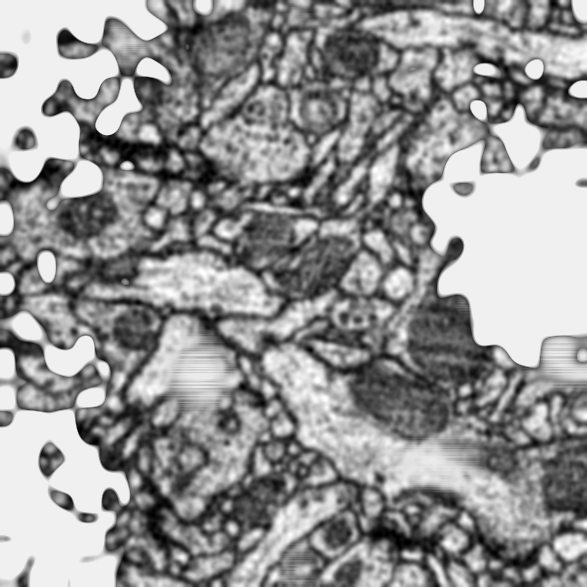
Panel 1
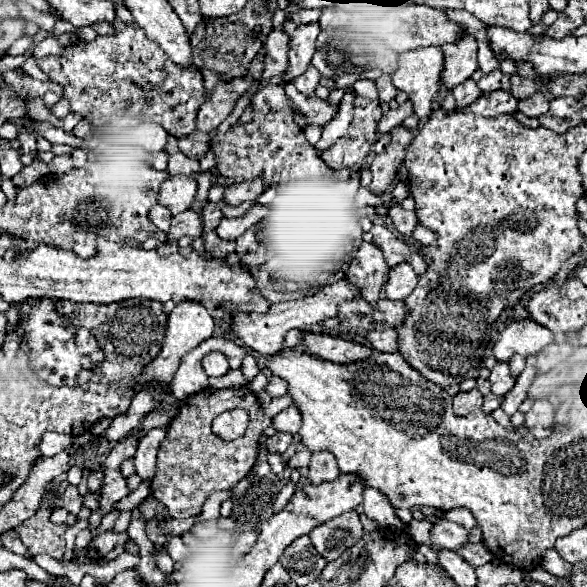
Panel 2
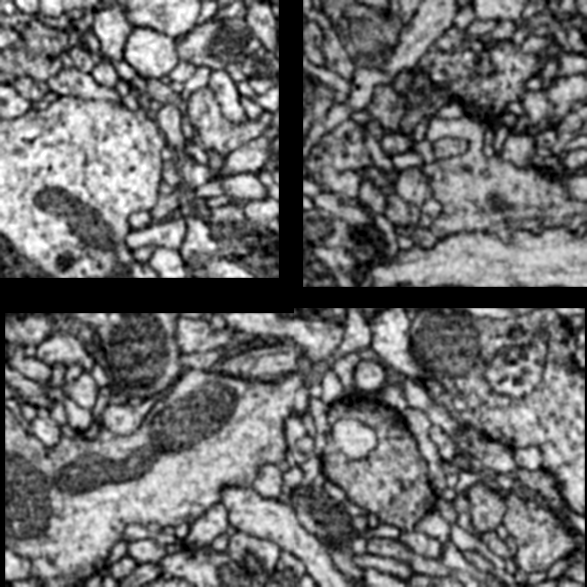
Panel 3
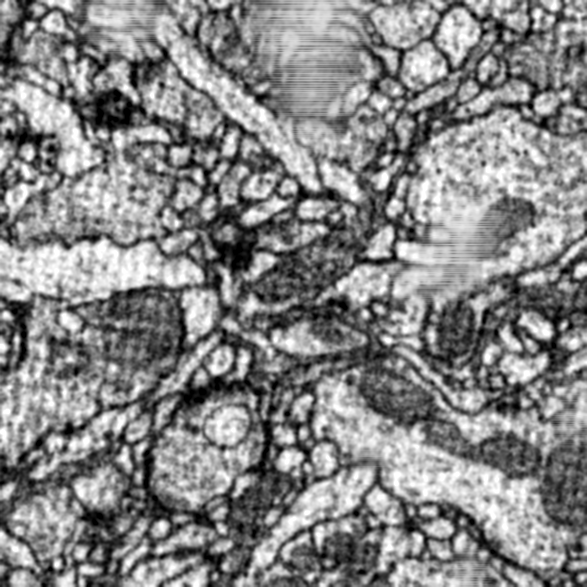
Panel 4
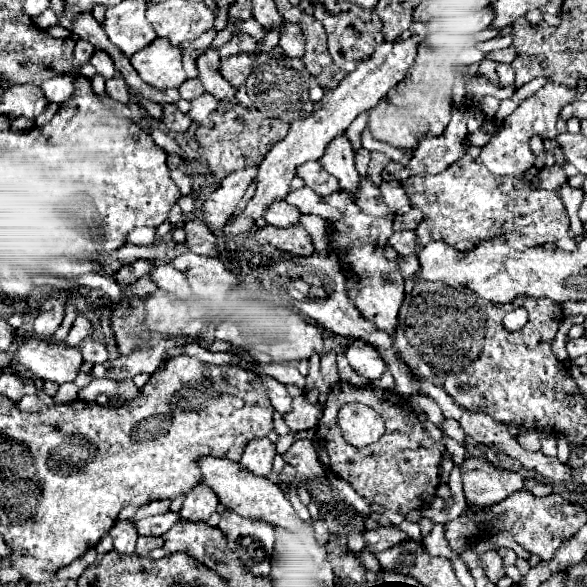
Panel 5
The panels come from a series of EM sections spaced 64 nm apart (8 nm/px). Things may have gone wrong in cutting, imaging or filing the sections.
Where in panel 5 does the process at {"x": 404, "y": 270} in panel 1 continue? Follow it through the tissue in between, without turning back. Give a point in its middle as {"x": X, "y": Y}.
{"x": 167, "y": 279}

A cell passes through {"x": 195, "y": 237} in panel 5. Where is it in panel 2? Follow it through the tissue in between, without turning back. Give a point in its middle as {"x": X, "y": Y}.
{"x": 369, "y": 272}

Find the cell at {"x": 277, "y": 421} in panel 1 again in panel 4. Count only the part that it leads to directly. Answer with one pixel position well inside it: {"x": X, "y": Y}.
{"x": 301, "y": 409}

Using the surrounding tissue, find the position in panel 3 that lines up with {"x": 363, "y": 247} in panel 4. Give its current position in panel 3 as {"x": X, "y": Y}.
{"x": 208, "y": 231}

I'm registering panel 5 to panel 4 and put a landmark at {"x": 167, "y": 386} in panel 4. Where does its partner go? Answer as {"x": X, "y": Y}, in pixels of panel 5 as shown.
{"x": 419, "y": 386}

